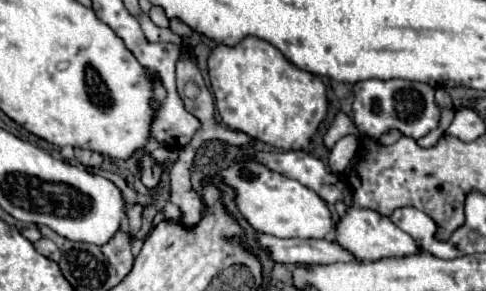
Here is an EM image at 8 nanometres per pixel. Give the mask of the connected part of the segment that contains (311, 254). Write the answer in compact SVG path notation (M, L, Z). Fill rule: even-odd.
M257 235L261 249L269 253L275 263L293 265L325 265L355 259L329 239L279 239L273 235Z

